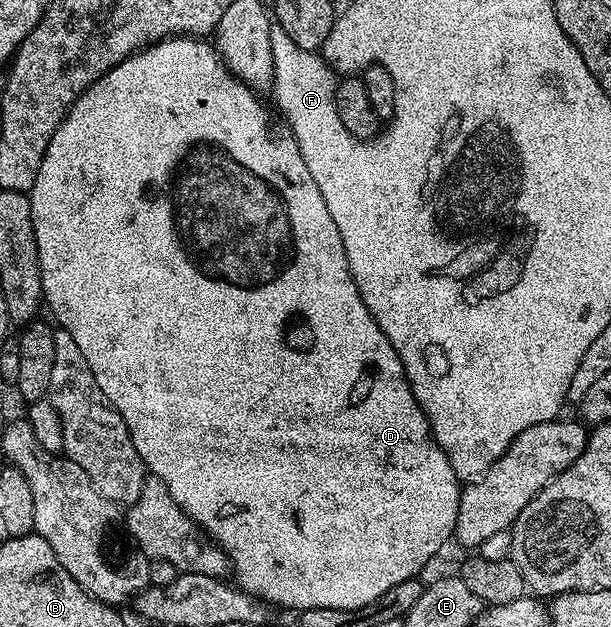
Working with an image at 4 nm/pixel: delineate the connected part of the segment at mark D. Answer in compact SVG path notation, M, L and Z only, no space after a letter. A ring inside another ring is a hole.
M187 35L170 37L140 50L133 57L126 58L110 71L106 71L102 79L98 79L73 103L64 122L54 131L46 147L46 155L42 159L42 167L38 167L38 179L34 179L34 187L30 194L30 215L34 223L36 246L40 252L44 301L47 308L49 305L53 315L56 316L55 324L67 331L74 338L74 343L78 343L78 348L86 358L86 363L90 363L90 371L94 371L94 379L98 387L102 387L102 395L106 395L106 399L116 408L118 415L122 415L130 431L130 439L142 459L145 470L162 483L166 483L166 491L170 491L174 503L178 503L178 507L182 507L182 511L190 515L192 522L200 526L224 550L234 577L236 573L234 581L239 588L245 593L252 594L253 597L260 598L269 606L281 605L284 609L296 609L295 611L314 607L338 607L339 609L366 607L374 603L374 599L386 595L390 587L398 587L398 583L419 578L421 576L419 573L431 563L432 556L448 540L450 542L453 540L462 482L454 475L454 467L450 467L450 459L446 459L442 447L438 447L432 428L428 426L426 415L422 407L418 407L418 399L414 399L414 391L402 367L402 359L398 359L398 351L394 351L390 339L386 339L382 327L378 327L374 315L370 315L366 303L362 303L362 295L348 270L346 251L342 247L342 235L338 235L338 227L334 224L334 219L326 207L326 199L322 199L322 191L318 191L305 161L302 160L302 151L298 151L298 143L294 139L292 129L271 108L268 110L260 102L263 100L224 66L224 62L220 60L220 54L209 42L208 45L206 42L207 40Z

